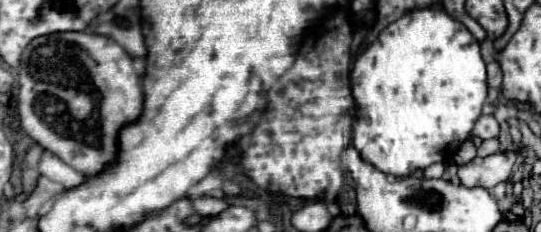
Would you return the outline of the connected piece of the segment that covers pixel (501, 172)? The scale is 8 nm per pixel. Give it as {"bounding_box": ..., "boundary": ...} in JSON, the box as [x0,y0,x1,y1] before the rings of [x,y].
{"bounding_box":[459,151,519,187],"boundary":[[[519,151],[495,153],[489,157],[475,157],[473,161],[459,165],[459,179],[465,187],[495,187],[501,181],[509,181]]]}

